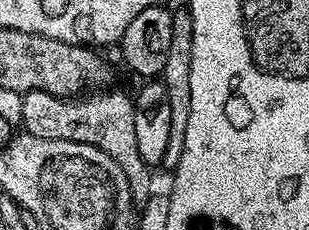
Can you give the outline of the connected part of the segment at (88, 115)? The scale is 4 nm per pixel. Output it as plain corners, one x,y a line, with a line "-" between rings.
108,87
103,91
92,91
87,95
74,97
59,97
46,91
30,91
22,97
23,132
35,137
54,137
66,141
77,141
98,147
126,175
126,183
130,187
132,204
143,207
154,194
152,188
153,170
144,162
138,152
138,142
134,136
134,107
133,98
128,97
117,87

